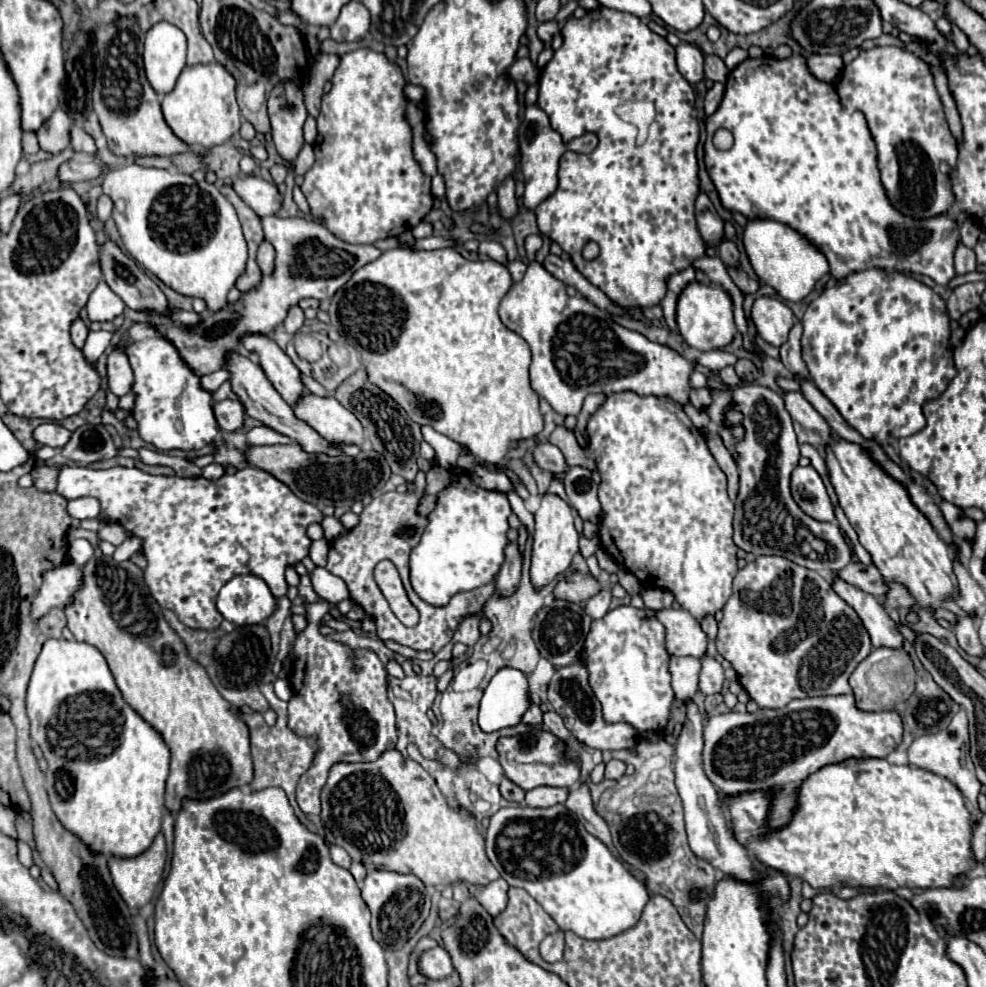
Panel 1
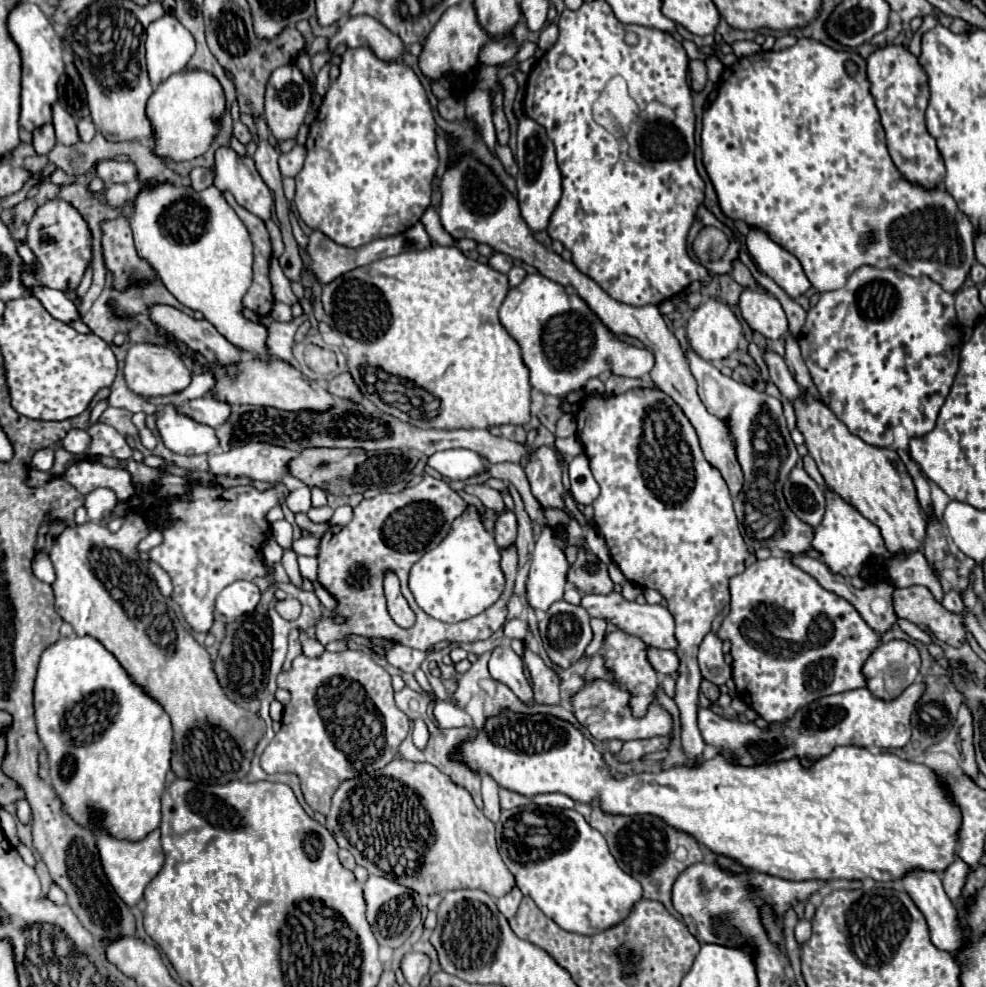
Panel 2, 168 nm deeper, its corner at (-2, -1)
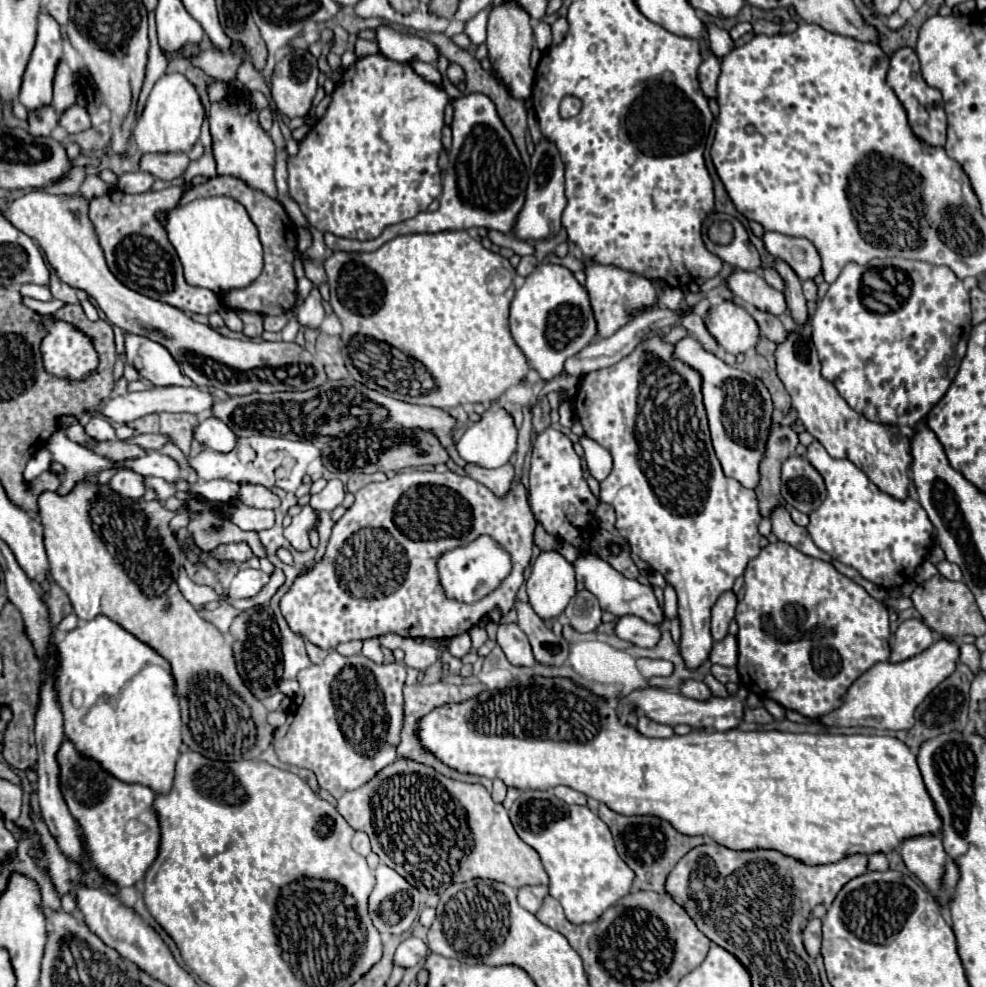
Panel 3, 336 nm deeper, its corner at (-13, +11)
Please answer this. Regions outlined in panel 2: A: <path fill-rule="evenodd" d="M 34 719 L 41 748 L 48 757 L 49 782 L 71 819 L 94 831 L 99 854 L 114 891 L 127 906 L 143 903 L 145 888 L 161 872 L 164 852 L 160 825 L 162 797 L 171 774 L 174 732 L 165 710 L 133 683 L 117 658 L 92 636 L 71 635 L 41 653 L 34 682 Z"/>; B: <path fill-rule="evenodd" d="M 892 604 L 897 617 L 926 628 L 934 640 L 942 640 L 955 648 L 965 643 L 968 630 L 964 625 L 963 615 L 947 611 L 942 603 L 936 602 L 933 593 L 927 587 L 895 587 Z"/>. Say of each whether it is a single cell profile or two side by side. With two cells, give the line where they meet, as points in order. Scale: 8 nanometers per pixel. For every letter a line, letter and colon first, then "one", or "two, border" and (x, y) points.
A: two, border (159, 829), (153, 829), (146, 836), (134, 841), (117, 839), (99, 830), (95, 832)
B: one

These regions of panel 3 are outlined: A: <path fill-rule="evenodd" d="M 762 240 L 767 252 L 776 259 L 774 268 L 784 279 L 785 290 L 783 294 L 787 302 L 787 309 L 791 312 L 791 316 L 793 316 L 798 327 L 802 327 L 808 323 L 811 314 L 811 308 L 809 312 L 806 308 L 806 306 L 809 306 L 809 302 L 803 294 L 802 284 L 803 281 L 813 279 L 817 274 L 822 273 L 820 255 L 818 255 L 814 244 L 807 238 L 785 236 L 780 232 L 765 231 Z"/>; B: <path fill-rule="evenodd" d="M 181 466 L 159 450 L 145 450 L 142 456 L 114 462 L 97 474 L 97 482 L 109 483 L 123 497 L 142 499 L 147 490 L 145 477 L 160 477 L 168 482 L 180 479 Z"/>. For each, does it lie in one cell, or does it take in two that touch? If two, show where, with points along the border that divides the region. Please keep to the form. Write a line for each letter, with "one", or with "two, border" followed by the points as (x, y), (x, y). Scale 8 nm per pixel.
A: two, border (776, 259), (783, 259), (802, 281)
B: two, border (144, 477), (131, 469), (122, 469), (109, 482)

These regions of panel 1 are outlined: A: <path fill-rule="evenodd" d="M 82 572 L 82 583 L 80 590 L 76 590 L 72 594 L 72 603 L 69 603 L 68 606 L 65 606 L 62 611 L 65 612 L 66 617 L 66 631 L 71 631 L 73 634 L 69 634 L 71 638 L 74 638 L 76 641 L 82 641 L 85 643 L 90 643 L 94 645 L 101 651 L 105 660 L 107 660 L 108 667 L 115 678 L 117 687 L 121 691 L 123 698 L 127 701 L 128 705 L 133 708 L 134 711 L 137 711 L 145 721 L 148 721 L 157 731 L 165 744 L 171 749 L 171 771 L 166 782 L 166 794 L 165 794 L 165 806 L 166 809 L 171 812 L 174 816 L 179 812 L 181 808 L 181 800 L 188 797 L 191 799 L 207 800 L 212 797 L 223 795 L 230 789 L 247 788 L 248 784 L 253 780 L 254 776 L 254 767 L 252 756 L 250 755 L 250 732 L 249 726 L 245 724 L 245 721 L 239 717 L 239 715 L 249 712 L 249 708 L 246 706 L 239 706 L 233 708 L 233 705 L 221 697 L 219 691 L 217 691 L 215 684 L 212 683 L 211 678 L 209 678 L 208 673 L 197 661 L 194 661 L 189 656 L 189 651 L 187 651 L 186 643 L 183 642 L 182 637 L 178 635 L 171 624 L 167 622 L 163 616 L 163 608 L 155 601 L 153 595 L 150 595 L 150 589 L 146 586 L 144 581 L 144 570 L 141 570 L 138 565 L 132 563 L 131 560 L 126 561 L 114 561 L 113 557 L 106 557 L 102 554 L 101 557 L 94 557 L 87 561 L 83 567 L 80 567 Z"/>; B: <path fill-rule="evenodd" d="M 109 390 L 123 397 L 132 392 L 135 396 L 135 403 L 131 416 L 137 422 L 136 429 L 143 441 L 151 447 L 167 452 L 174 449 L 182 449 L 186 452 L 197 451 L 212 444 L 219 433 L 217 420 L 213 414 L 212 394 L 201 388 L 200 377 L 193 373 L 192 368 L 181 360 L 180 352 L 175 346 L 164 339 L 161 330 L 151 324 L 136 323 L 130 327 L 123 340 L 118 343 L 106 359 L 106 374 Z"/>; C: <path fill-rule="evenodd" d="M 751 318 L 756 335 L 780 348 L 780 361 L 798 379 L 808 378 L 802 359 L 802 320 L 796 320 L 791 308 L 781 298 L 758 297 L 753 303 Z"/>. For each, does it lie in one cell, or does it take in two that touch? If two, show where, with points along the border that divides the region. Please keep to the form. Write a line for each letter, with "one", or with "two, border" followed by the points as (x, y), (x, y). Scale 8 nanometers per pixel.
A: one
B: two, border (118, 346), (122, 345), (125, 348), (125, 354), (133, 374), (132, 391)
C: two, border (796, 320), (790, 327), (787, 337), (780, 347)

